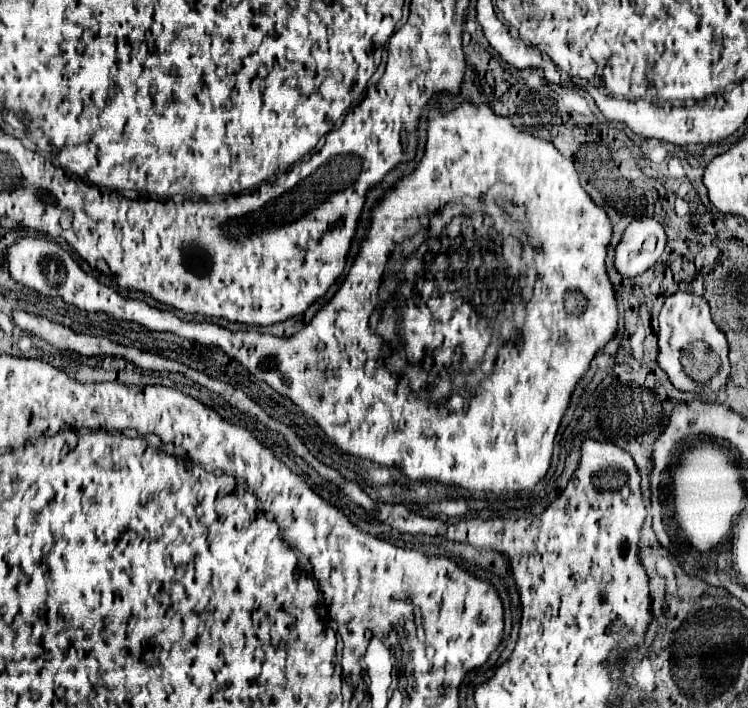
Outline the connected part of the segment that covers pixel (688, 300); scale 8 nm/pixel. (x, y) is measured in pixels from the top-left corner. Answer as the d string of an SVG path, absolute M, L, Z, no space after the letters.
M677 292L673 296L667 296L665 298L665 306L659 314L659 366L667 372L671 384L681 390L681 392L691 392L691 394L703 394L703 386L699 386L697 382L693 382L685 372L683 372L683 366L681 366L681 358L683 358L683 352L697 344L697 342L705 342L713 352L717 352L719 360L721 360L721 368L719 372L713 376L713 380L705 386L709 388L711 392L717 392L721 390L727 380L729 380L729 374L731 374L731 364L729 364L729 344L727 344L727 338L723 334L723 330L719 330L711 318L711 312L709 312L709 306L703 298L699 298L697 294L689 294L689 292Z

